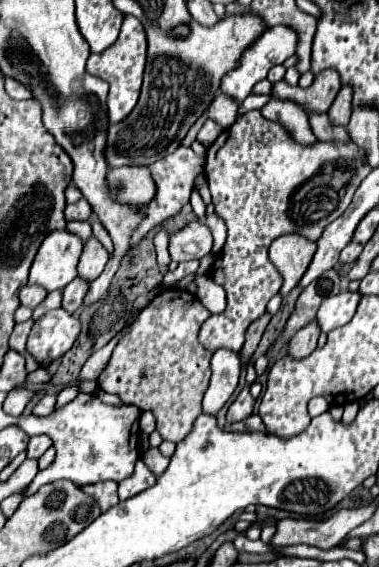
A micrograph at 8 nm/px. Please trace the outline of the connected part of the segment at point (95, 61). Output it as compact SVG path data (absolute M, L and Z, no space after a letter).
M125 16L119 40L111 48L107 48L101 54L89 56L87 72L109 82L107 106L109 106L109 122L111 124L117 124L135 108L137 98L139 98L139 84L143 80L143 70L145 70L145 56L147 56L147 36L145 36L141 22L135 16Z

